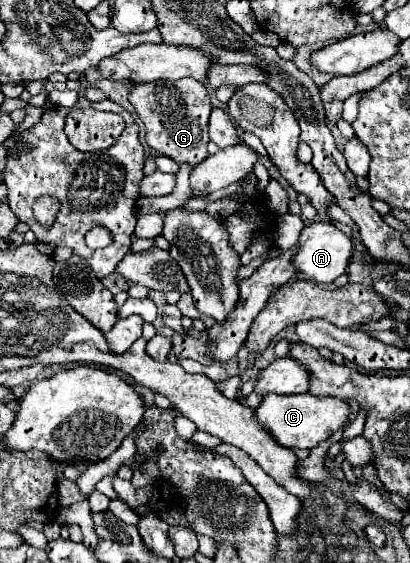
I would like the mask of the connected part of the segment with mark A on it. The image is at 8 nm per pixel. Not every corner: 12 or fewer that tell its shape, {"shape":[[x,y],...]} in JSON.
{"shape":[[332,222],[304,226],[292,264],[332,284],[346,272],[352,238]]}

